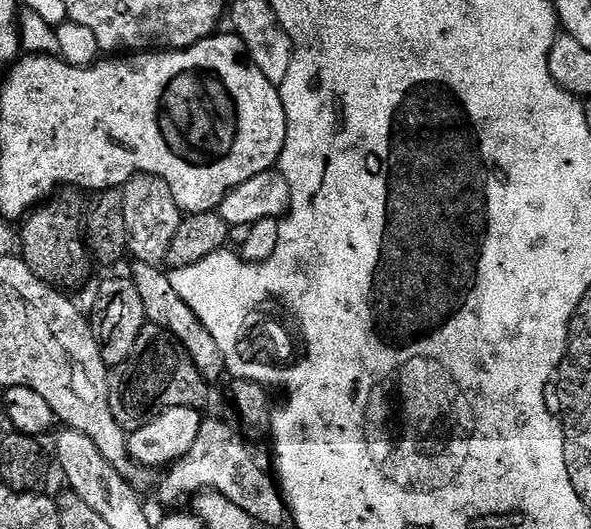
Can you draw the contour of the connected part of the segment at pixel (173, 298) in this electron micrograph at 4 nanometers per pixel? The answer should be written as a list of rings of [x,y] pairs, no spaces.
[[[133,261],[131,265],[130,277],[132,283],[138,288],[138,296],[142,296],[145,319],[153,326],[161,326],[164,330],[169,330],[186,348],[190,360],[194,360],[194,368],[202,372],[202,376],[209,384],[216,384],[224,374],[226,351],[218,348],[218,340],[210,336],[206,324],[202,324],[202,320],[194,316],[194,312],[185,304],[182,296],[174,292],[171,277],[167,273],[163,274],[159,265],[137,261]]]

